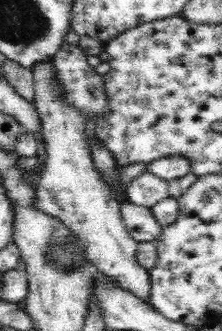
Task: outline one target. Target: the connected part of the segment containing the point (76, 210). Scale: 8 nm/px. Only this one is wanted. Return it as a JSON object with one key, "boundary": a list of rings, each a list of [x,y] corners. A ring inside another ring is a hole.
{"boundary":[[[53,58],[38,64],[33,70],[34,94],[40,122],[41,134],[46,144],[44,170],[40,174],[33,206],[35,210],[50,214],[58,219],[74,235],[82,239],[86,247],[86,258],[101,272],[110,277],[114,285],[131,292],[149,304],[150,274],[139,265],[136,242],[123,223],[120,201],[110,190],[110,185],[96,171],[92,161],[91,144],[85,134],[85,119],[77,108],[68,106],[61,100],[61,88],[54,81]]]}

